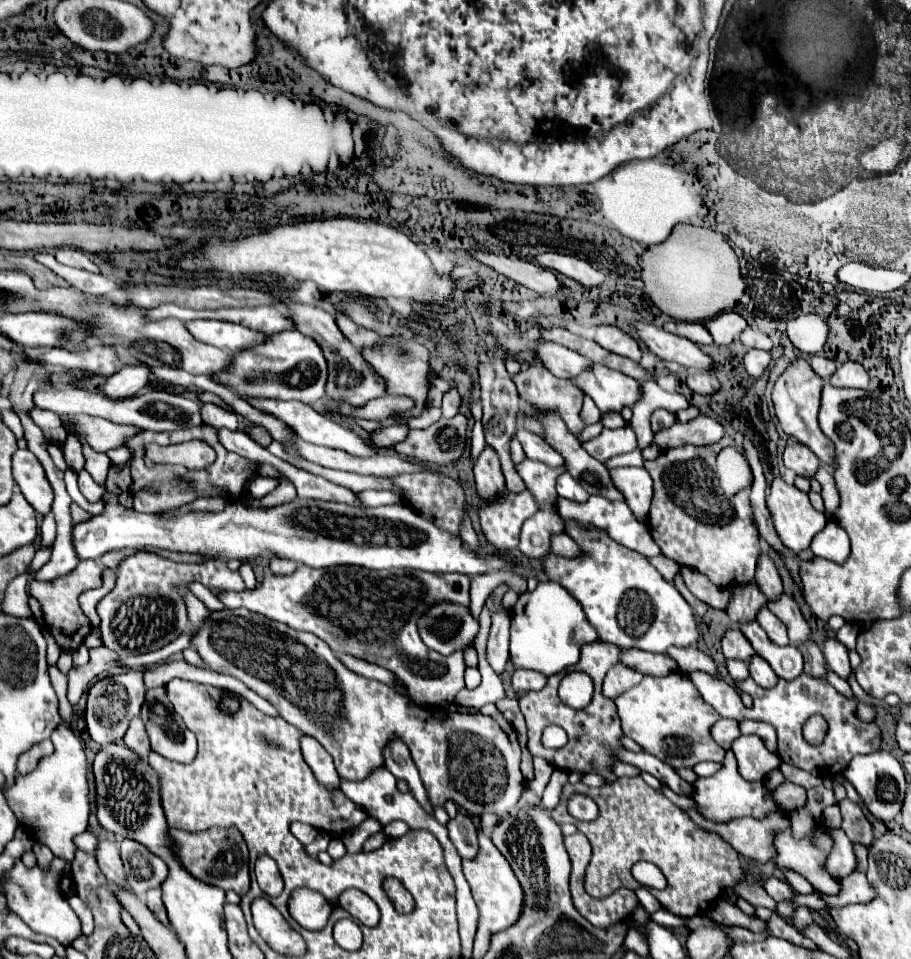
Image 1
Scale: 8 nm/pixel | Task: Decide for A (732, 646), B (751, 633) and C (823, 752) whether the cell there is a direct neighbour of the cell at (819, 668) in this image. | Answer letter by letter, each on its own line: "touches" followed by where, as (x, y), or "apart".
A: apart
B: touches (802, 657)
C: touches (812, 675)

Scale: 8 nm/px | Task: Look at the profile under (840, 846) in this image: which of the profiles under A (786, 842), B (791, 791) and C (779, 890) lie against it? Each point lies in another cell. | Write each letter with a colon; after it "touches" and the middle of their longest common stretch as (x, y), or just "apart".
A: touches (827, 855)
B: apart
C: apart

